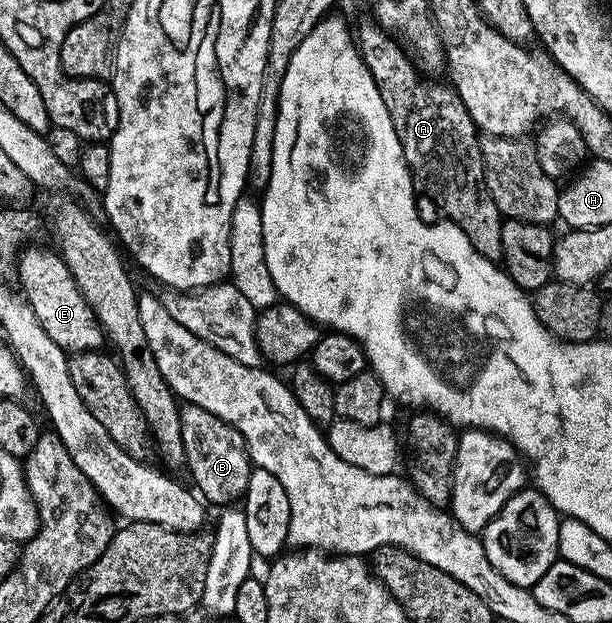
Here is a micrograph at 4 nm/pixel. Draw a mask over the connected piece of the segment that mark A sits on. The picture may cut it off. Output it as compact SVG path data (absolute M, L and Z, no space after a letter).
M369 20L356 30L362 59L366 61L370 75L378 85L384 108L388 108L388 116L392 116L396 136L400 136L402 151L410 166L410 172L414 175L417 189L421 193L423 190L428 197L435 198L442 205L442 210L446 213L443 215L466 233L468 240L472 240L472 244L485 258L501 259L500 228L504 215L498 211L498 205L486 190L486 169L482 163L482 143L478 127L474 125L468 108L464 108L453 85L423 77L415 59L409 53L406 55L389 36L391 35L374 20Z

